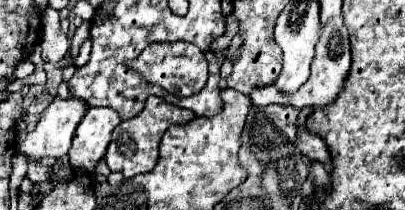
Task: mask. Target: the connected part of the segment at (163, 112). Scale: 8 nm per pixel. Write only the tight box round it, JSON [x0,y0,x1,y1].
[105,96,195,178]

